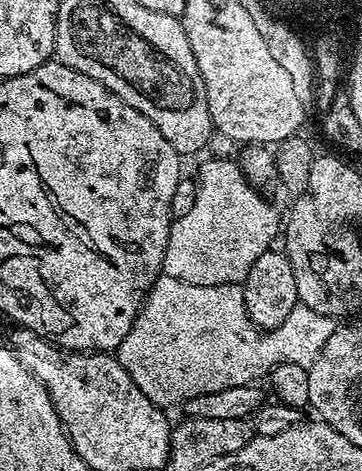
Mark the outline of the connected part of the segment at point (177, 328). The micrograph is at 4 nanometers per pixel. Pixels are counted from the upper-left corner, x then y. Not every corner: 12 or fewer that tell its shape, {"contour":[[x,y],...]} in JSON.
{"contour":[[161,275],[114,356],[180,407],[311,365],[336,330],[297,303],[261,331],[240,285]]}

